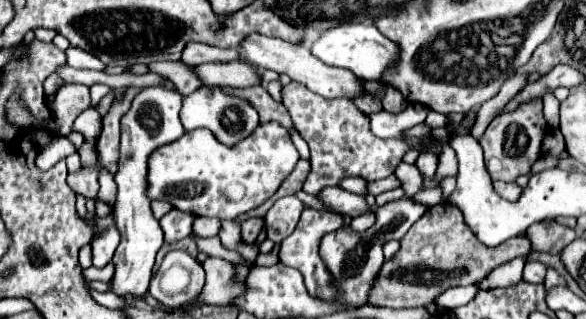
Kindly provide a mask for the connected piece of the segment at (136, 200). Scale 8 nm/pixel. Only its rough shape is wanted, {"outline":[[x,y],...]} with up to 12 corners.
{"outline":[[146,87],[120,121],[112,291],[144,297],[162,229],[146,159],[184,135],[182,95]]}

